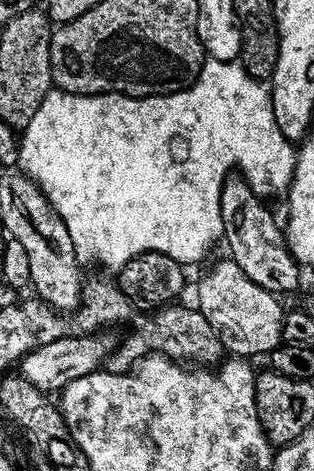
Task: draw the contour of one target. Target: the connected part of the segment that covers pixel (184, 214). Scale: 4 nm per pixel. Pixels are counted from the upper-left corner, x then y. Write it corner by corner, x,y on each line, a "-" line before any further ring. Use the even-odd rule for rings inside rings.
207,59
194,84
183,92
169,92
167,96
121,96
118,92
105,92
103,96
77,96
71,92
52,90
46,95
44,102
40,102
40,110
32,114
32,122
28,122
21,133
18,145
18,164
21,171
38,185
56,214
60,214
64,226
68,226
68,234
72,234
72,246
76,250
79,265
87,266
86,264
94,264
99,260
100,263
114,268
113,270
121,270
129,260
135,260
145,252
168,254
168,258
183,266
191,266
197,260
204,259
206,251
217,240
219,243
223,239
220,196
224,182
231,173
242,168
238,169
240,175
250,184
254,193
263,198
271,198
270,196
278,196
281,192
283,195
289,189
294,177
295,159
295,145
286,140
284,134
280,134
280,126
276,126
269,87
261,80
253,80
243,70
241,63
232,60

